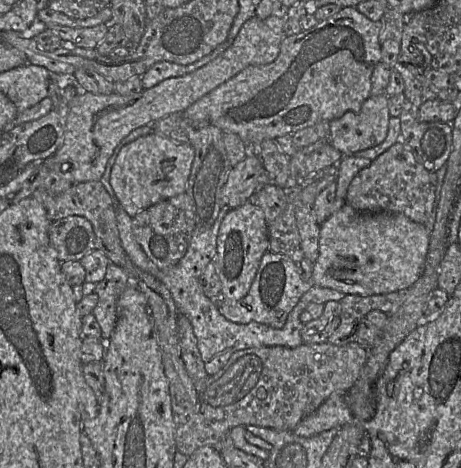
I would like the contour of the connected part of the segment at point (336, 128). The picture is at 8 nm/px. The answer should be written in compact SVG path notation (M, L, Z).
M388 95L367 98L358 112L347 111L329 122L330 143L344 155L353 155L380 144L388 132Z

